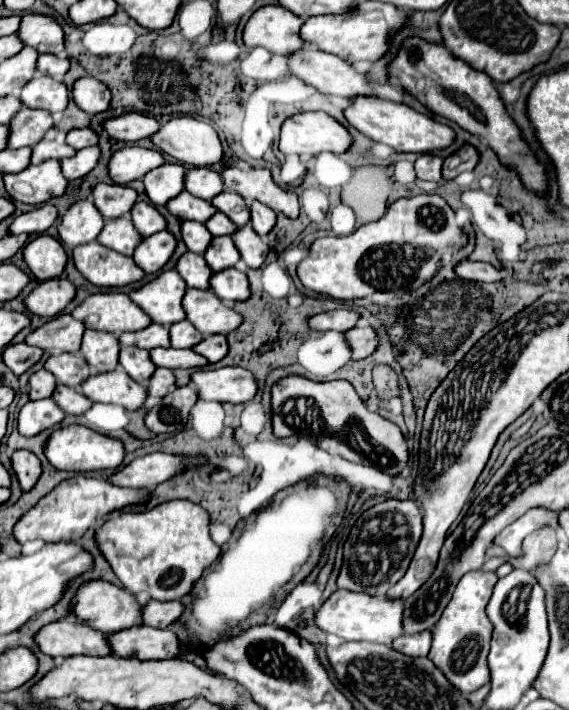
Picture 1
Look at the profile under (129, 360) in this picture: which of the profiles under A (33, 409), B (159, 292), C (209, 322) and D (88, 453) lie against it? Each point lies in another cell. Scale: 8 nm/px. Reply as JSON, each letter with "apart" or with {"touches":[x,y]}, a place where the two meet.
{"A":"apart","B":"apart","C":"apart","D":"apart"}

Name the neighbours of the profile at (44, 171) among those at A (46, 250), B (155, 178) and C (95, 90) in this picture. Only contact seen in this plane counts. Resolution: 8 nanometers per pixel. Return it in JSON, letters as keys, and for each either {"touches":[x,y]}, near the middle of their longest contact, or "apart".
{"A":"apart","B":"apart","C":"apart"}

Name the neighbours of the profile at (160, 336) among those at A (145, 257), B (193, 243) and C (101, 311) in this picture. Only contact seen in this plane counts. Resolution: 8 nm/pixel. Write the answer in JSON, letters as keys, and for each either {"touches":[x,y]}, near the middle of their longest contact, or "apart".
{"A":"apart","B":"apart","C":{"touches":[135,330]}}

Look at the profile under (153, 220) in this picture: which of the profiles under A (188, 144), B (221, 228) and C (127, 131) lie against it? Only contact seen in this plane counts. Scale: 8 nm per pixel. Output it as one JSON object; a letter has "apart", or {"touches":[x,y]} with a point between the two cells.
{"A":"apart","B":"apart","C":"apart"}

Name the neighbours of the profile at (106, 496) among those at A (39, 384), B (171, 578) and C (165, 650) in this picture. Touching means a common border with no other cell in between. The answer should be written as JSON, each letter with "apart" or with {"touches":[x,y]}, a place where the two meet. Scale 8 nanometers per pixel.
{"A":"apart","B":{"touches":[107,515]},"C":"apart"}

